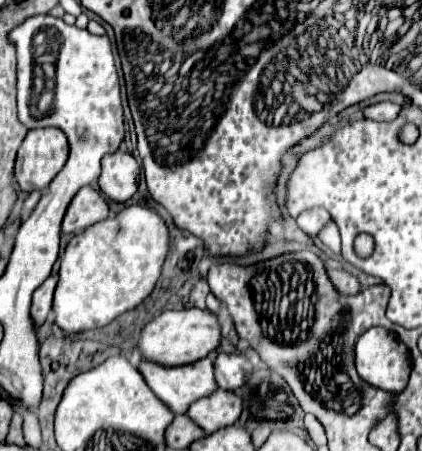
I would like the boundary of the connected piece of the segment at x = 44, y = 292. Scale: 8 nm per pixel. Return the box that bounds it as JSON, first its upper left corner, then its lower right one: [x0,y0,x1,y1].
[31,274,57,326]

